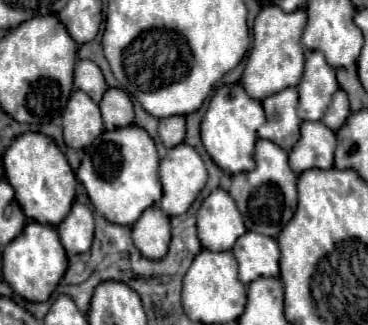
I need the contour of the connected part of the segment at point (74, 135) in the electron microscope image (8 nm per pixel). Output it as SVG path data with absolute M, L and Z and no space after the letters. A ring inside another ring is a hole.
M75 89L63 111L63 139L73 149L83 149L103 131L99 105L83 91Z

